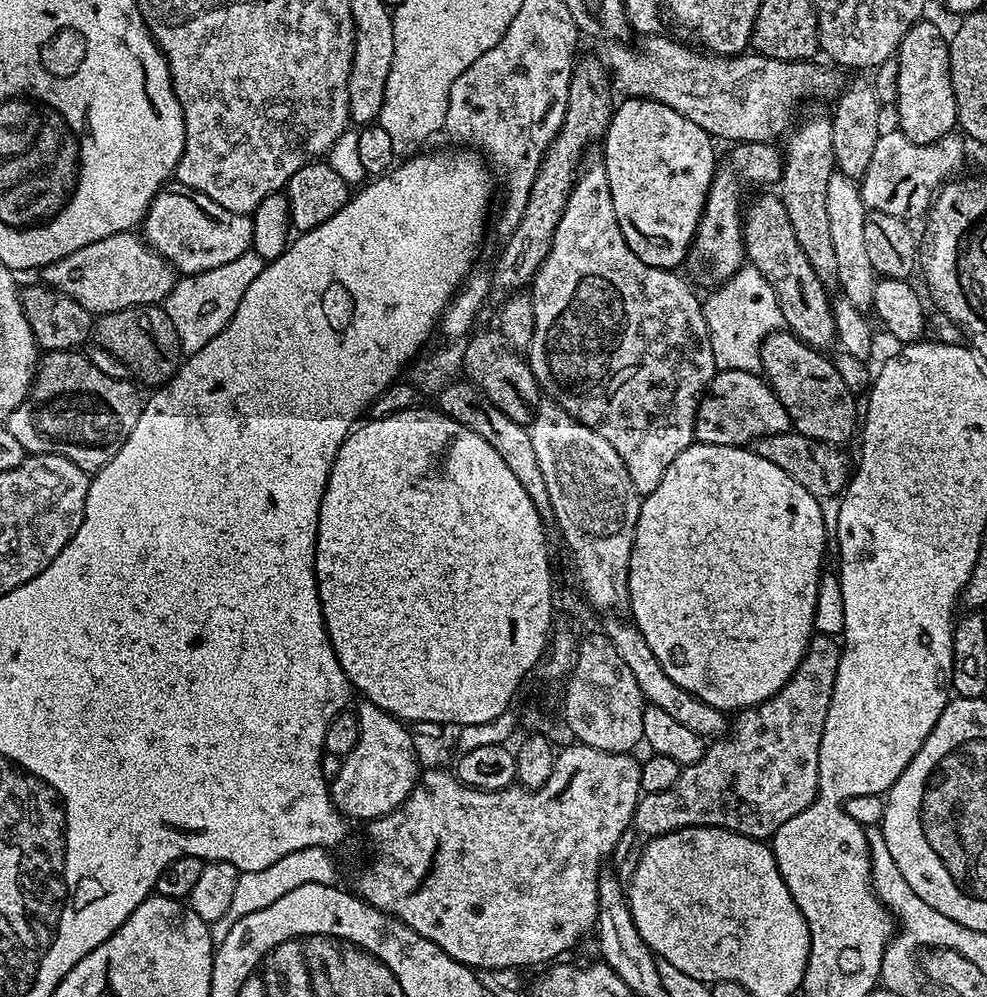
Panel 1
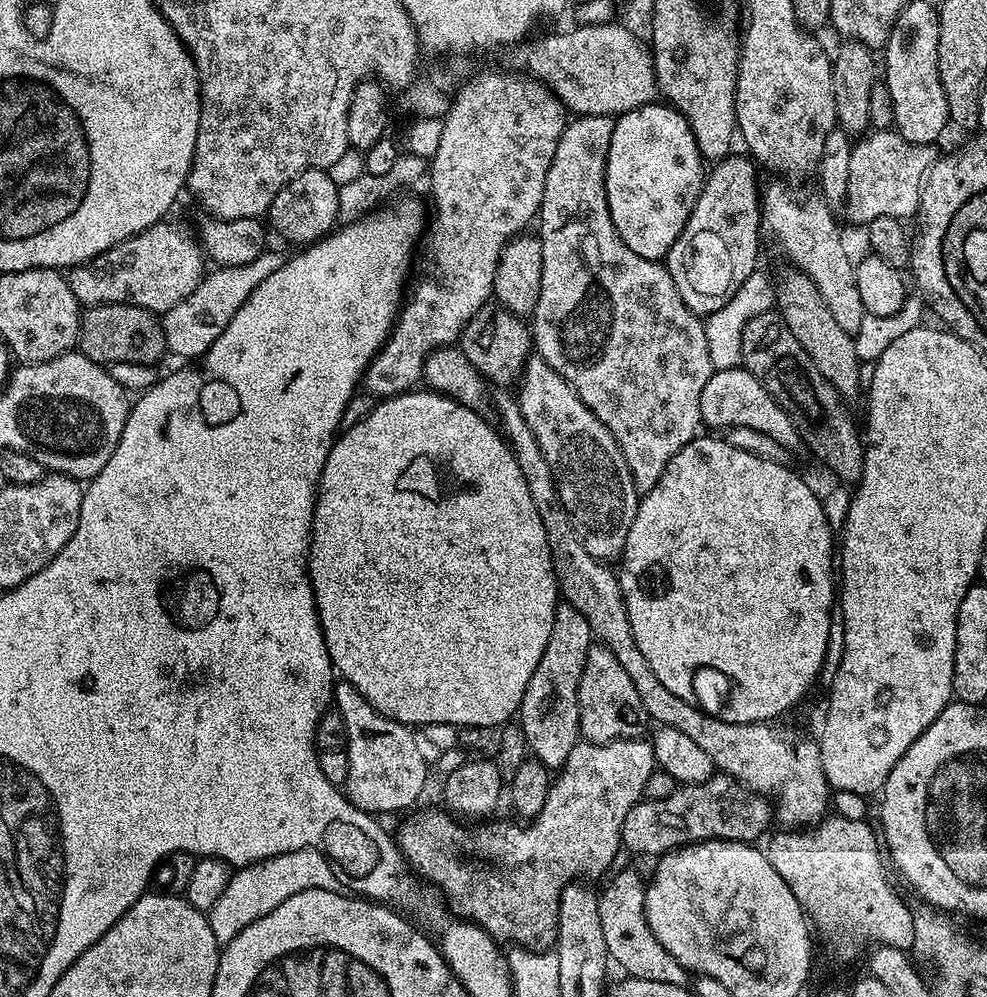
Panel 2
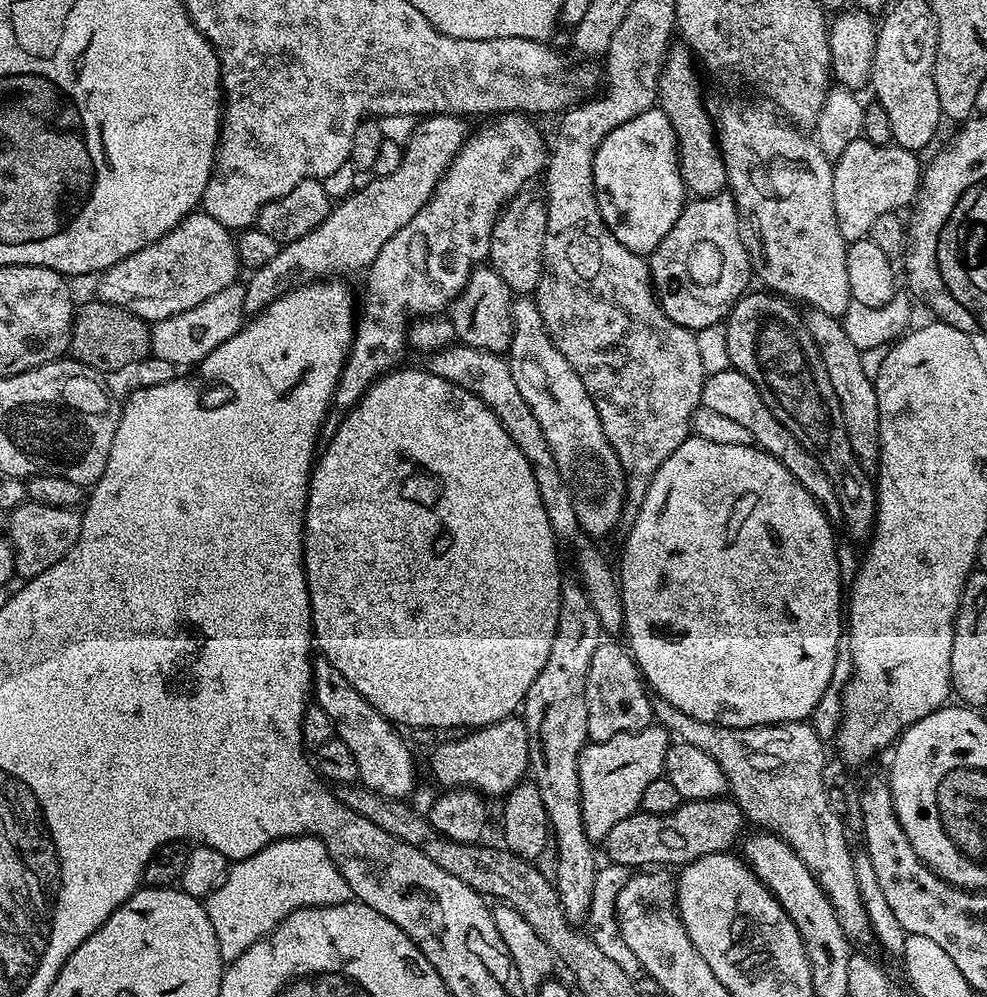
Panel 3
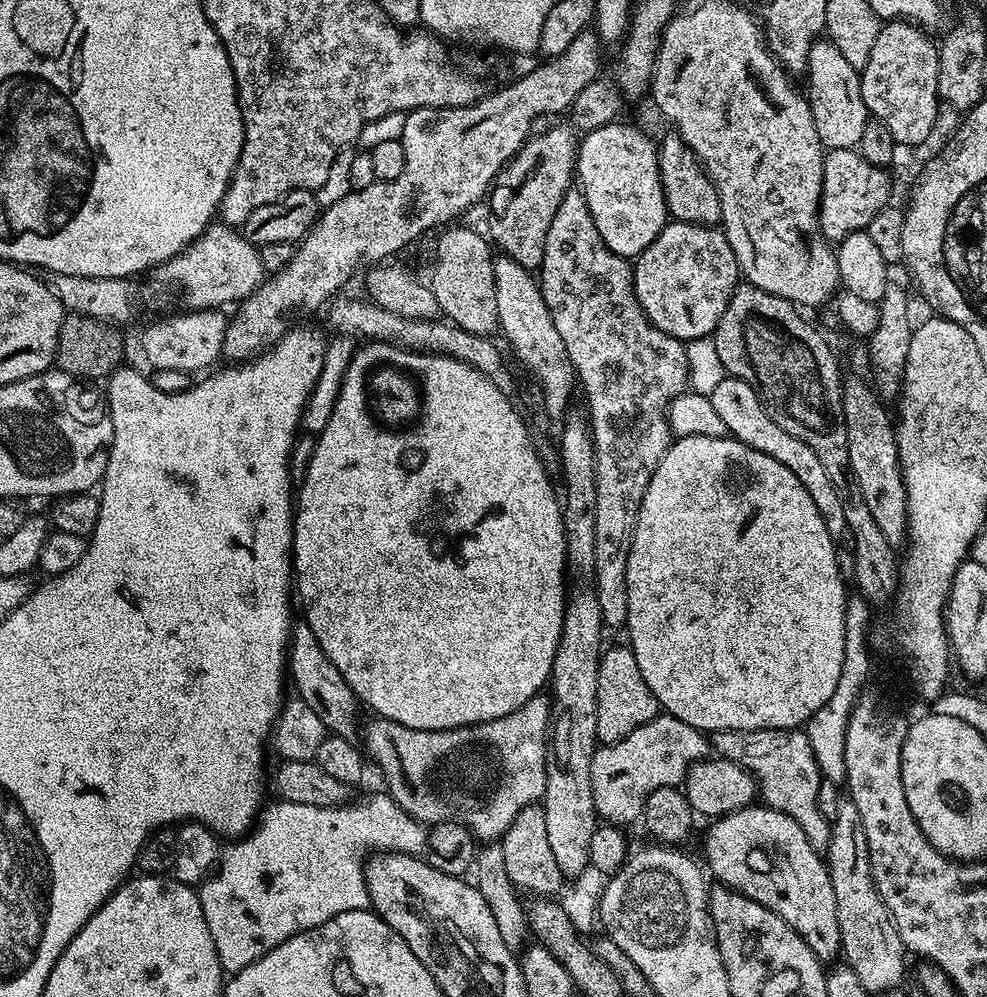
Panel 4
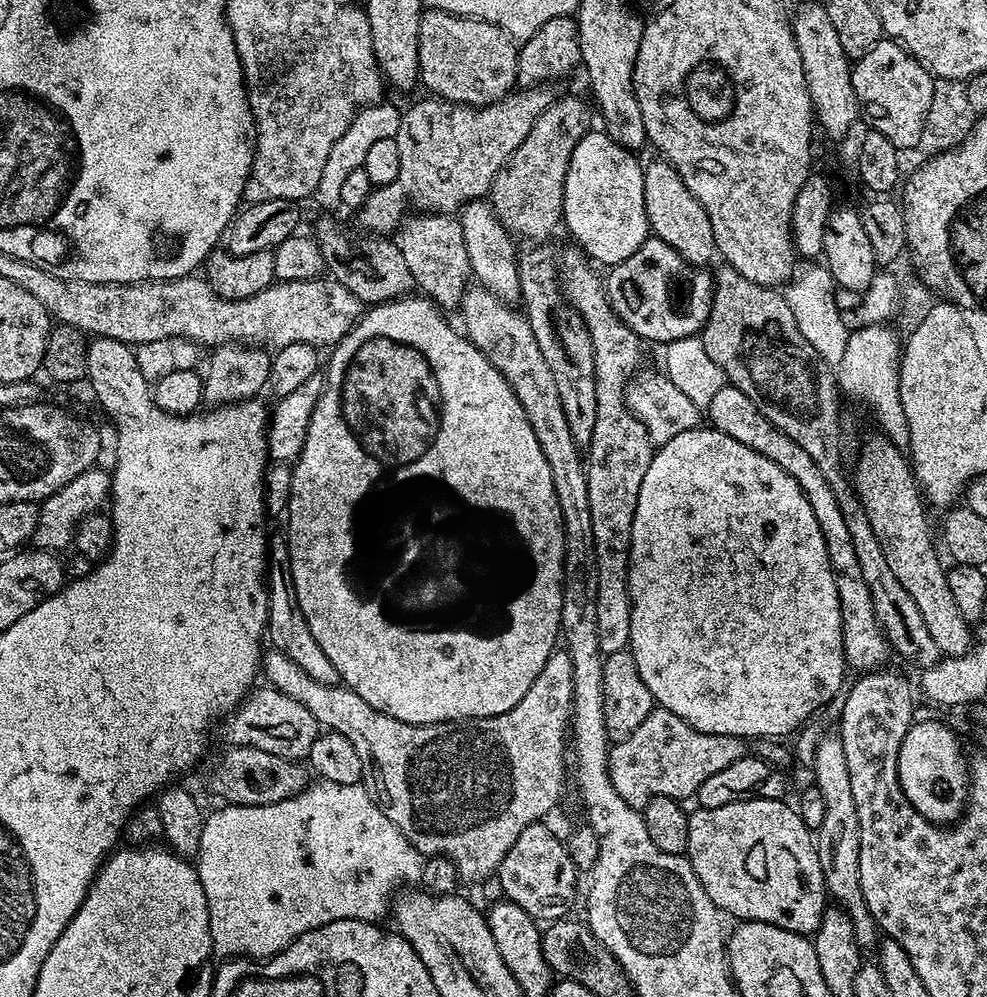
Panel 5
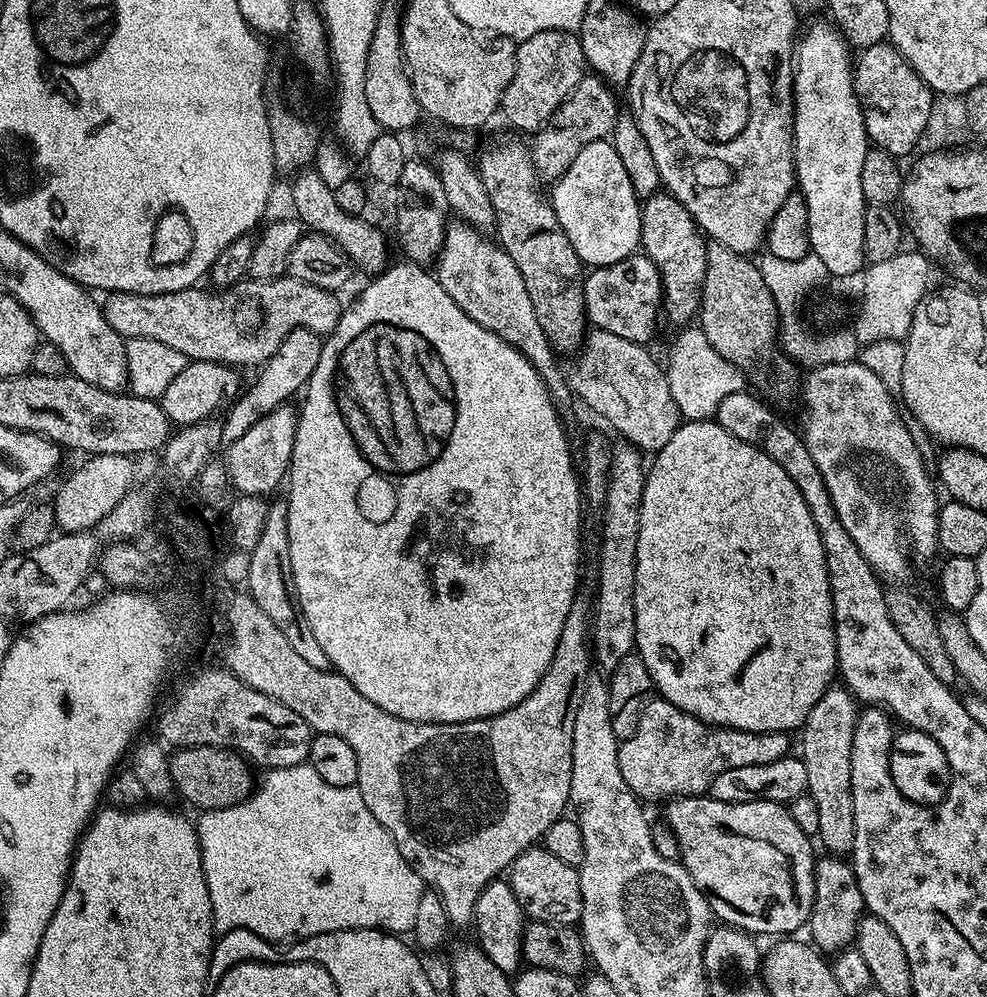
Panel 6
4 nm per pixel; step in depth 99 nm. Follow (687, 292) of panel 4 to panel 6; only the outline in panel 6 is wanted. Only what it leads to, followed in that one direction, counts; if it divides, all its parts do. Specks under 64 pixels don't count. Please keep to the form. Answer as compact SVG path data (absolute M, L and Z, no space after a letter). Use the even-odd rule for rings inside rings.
M643 254L627 256L613 264L601 268L592 268L584 276L584 315L592 328L601 328L610 334L618 334L618 338L626 338L635 344L647 345L648 339L656 332L656 319L662 316L662 293L660 291L660 275L656 264Z

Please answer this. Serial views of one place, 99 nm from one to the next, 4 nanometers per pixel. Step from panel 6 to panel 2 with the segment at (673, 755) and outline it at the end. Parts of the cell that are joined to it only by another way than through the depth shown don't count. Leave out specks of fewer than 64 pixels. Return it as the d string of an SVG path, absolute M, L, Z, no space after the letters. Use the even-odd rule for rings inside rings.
M647 739L611 740L605 744L578 742L549 783L546 806L542 806L540 813L527 822L511 824L508 820L496 819L480 822L471 836L460 825L463 823L459 819L432 806L427 810L418 810L422 812L413 811L413 816L401 826L400 833L395 833L394 839L409 869L421 881L439 890L447 907L455 915L456 912L460 915L457 917L489 932L497 942L509 940L508 944L517 948L543 952L551 949L556 942L562 890L581 877L593 882L615 862L616 855L622 852L622 822L626 822L626 814L630 814L633 806L640 803L646 782L655 771L654 750ZM471 852L492 864L475 864L467 860L464 856Z

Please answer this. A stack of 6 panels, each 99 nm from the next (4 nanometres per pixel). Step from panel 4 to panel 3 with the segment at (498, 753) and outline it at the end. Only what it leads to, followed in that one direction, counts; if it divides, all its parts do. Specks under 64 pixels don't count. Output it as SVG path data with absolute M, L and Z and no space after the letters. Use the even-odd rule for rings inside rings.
M509 718L500 720L496 724L487 724L484 728L469 731L461 740L452 740L449 744L440 744L432 752L432 776L441 785L441 789L475 788L485 797L497 796L503 798L508 795L513 786L525 779L528 767L528 735L523 719Z

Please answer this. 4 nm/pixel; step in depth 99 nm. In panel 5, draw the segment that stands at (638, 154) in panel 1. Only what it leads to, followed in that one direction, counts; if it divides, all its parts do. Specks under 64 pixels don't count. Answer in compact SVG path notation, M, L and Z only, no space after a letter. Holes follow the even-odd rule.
M589 130L582 138L582 142L578 142L578 146L574 146L574 154L570 154L570 170L566 170L566 186L564 187L564 218L562 224L565 229L568 227L569 234L577 240L573 241L579 245L584 254L595 261L597 265L621 264L626 258L630 258L630 254L634 254L634 250L638 250L642 246L642 242L647 240L650 235L648 219L646 218L646 198L644 197L644 170L641 161L638 162L635 158L637 157L631 151L616 144L603 130L597 130L597 132L596 130Z

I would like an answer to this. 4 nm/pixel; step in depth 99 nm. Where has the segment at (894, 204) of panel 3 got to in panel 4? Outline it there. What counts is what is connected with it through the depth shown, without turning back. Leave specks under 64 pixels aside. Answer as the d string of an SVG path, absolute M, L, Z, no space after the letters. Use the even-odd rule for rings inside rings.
M855 148L825 151L818 217L819 235L829 242L839 242L850 234L865 231L874 214L889 207L888 180L890 184L890 176L885 169L866 162L866 158L862 158Z

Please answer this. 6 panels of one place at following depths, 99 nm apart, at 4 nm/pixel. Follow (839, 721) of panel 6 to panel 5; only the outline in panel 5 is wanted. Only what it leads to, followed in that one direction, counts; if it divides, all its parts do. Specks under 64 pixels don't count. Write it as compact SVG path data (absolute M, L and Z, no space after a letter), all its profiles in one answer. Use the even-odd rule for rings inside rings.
M821 735L817 742L817 750L810 763L810 769L816 780L814 786L822 790L825 800L826 815L822 826L815 829L814 843L818 862L822 866L824 887L827 895L838 902L846 915L854 922L856 940L861 949L875 949L878 944L878 929L870 910L866 906L866 898L862 898L860 871L858 870L858 850L860 849L860 827L858 826L858 810L854 806L853 793L850 790L850 773L846 764L846 755L839 735Z

